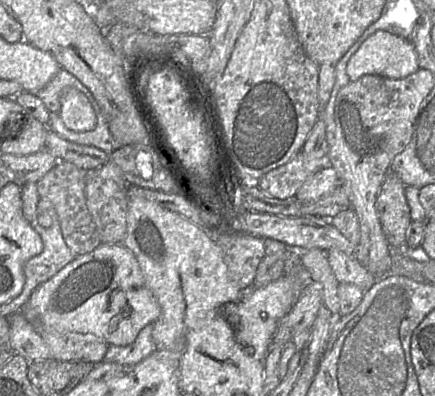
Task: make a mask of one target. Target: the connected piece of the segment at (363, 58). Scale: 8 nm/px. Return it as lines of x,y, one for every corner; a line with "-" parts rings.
378,30
351,56
346,73
350,81
370,74
401,79
418,69
417,53
411,41
388,31

